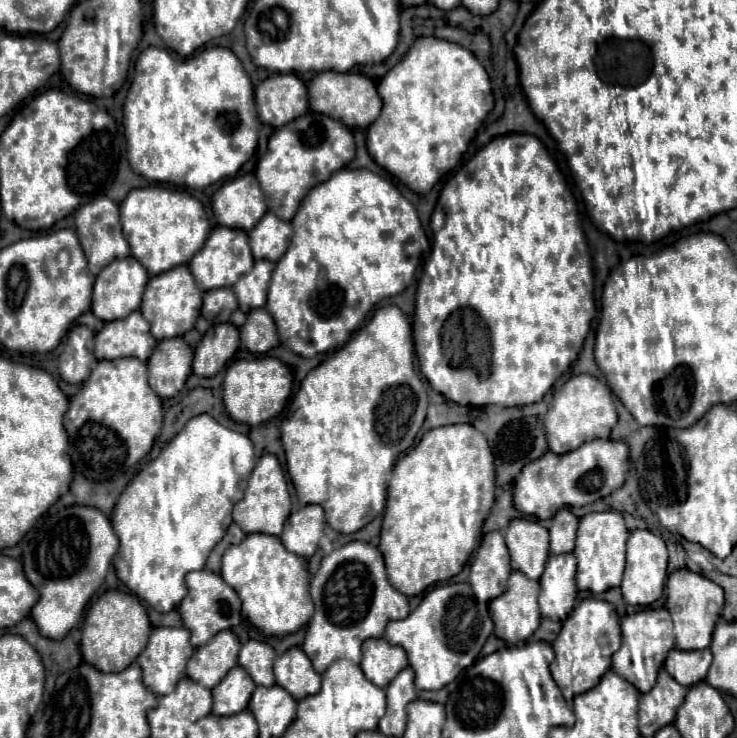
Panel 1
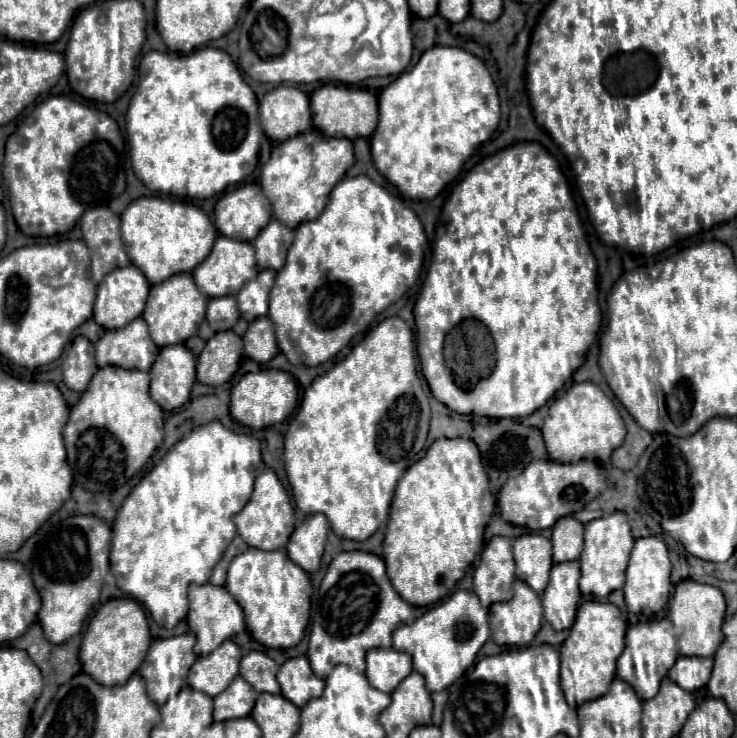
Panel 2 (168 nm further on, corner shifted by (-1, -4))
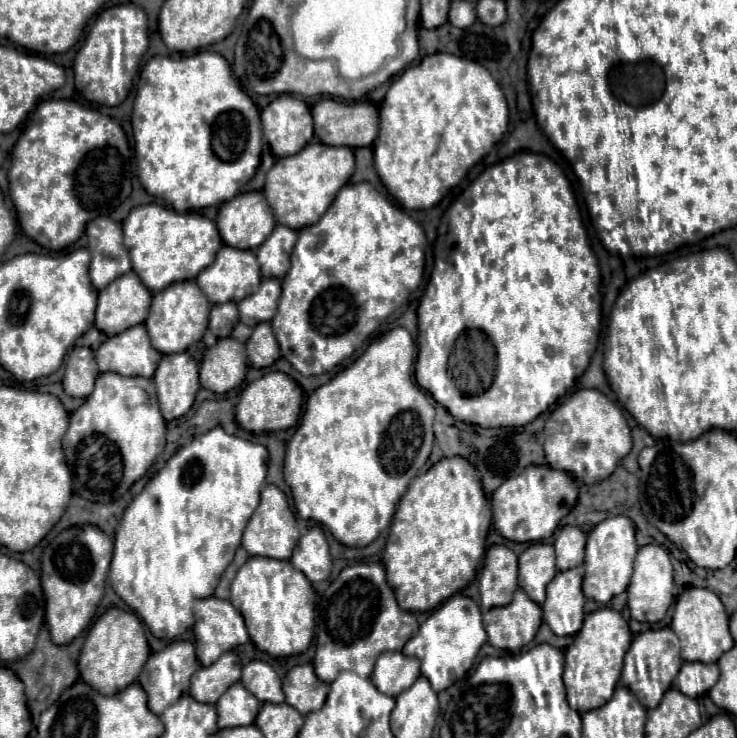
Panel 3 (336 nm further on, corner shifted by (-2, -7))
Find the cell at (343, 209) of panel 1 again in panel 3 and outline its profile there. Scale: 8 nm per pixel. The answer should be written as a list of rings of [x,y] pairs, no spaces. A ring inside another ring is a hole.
[[[370,182],[346,184],[318,224],[298,232],[298,242],[290,256],[290,270],[282,278],[282,296],[278,312],[272,318],[272,330],[282,356],[304,376],[330,372],[342,360],[350,358],[368,336],[414,292],[424,274],[426,236],[400,206],[380,194]]]

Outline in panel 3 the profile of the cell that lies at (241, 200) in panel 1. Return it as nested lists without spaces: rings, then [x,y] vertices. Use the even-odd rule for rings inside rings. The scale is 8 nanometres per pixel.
[[[260,190],[244,192],[224,202],[218,210],[216,226],[228,246],[256,250],[276,226],[272,208]]]

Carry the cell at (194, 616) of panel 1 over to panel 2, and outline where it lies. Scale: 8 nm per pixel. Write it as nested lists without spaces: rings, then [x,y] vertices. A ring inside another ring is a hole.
[[[211,583],[205,585],[191,585],[189,587],[189,615],[187,615],[189,629],[197,637],[195,653],[197,655],[209,655],[219,647],[219,643],[235,637],[237,633],[245,631],[245,619],[243,619],[243,609],[235,599],[227,593],[225,587],[215,587]]]

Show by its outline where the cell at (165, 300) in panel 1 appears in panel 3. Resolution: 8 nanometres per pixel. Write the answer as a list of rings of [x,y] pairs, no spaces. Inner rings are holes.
[[[194,280],[174,282],[172,286],[156,292],[152,296],[150,316],[146,318],[146,330],[152,340],[152,346],[162,354],[174,354],[186,350],[190,344],[198,342],[208,326],[210,302],[204,298],[202,290],[196,286]]]

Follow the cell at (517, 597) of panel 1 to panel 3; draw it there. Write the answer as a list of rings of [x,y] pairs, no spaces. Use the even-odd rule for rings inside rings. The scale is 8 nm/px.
[[[516,590],[508,606],[484,612],[488,642],[496,648],[518,650],[526,646],[542,624],[542,608],[528,598],[524,590]]]

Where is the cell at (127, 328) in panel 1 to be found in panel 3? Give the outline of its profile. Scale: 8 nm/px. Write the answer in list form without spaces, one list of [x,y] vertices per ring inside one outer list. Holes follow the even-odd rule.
[[[144,324],[108,338],[96,352],[100,372],[152,378],[162,354],[152,348]]]

